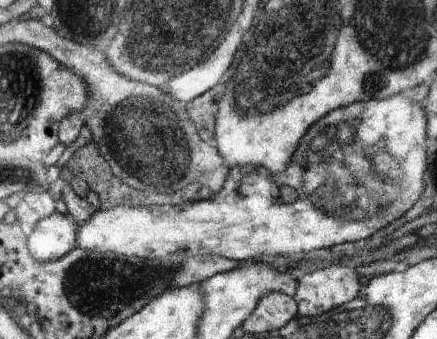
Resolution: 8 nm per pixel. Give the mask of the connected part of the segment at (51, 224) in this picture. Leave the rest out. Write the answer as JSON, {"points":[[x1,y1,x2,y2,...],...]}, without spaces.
{"points":[[55,211,51,216,39,220,34,225,34,230,27,237,27,250,39,262,49,262,49,260,57,260,61,256,65,256,78,246,78,228,80,226,69,215]]}

